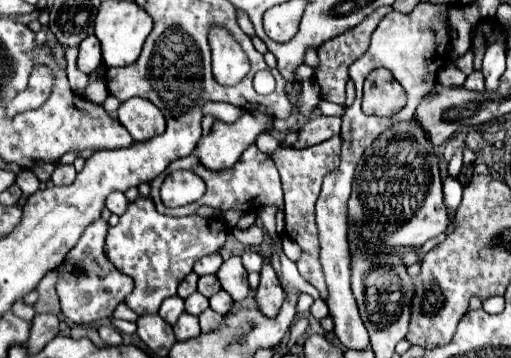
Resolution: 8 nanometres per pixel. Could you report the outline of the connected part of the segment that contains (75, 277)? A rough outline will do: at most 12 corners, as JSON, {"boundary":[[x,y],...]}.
{"boundary":[[94,220],[58,266],[62,314],[110,318],[134,288],[104,248]]}

